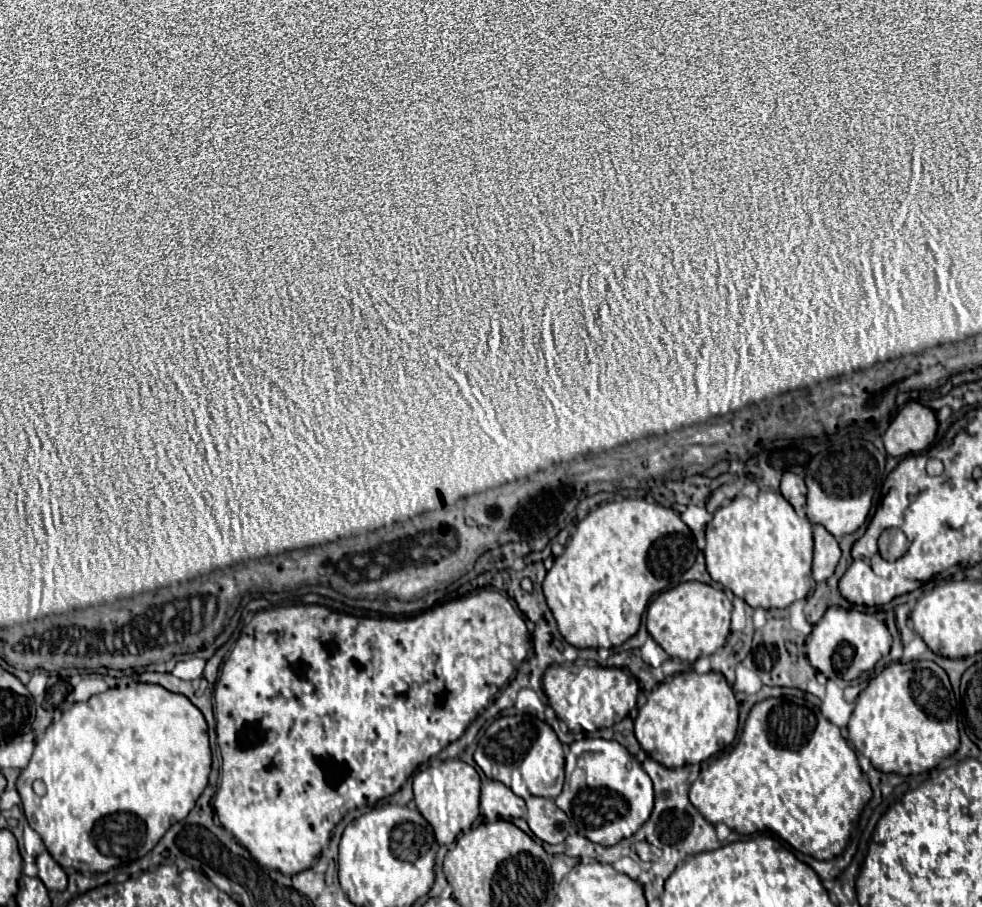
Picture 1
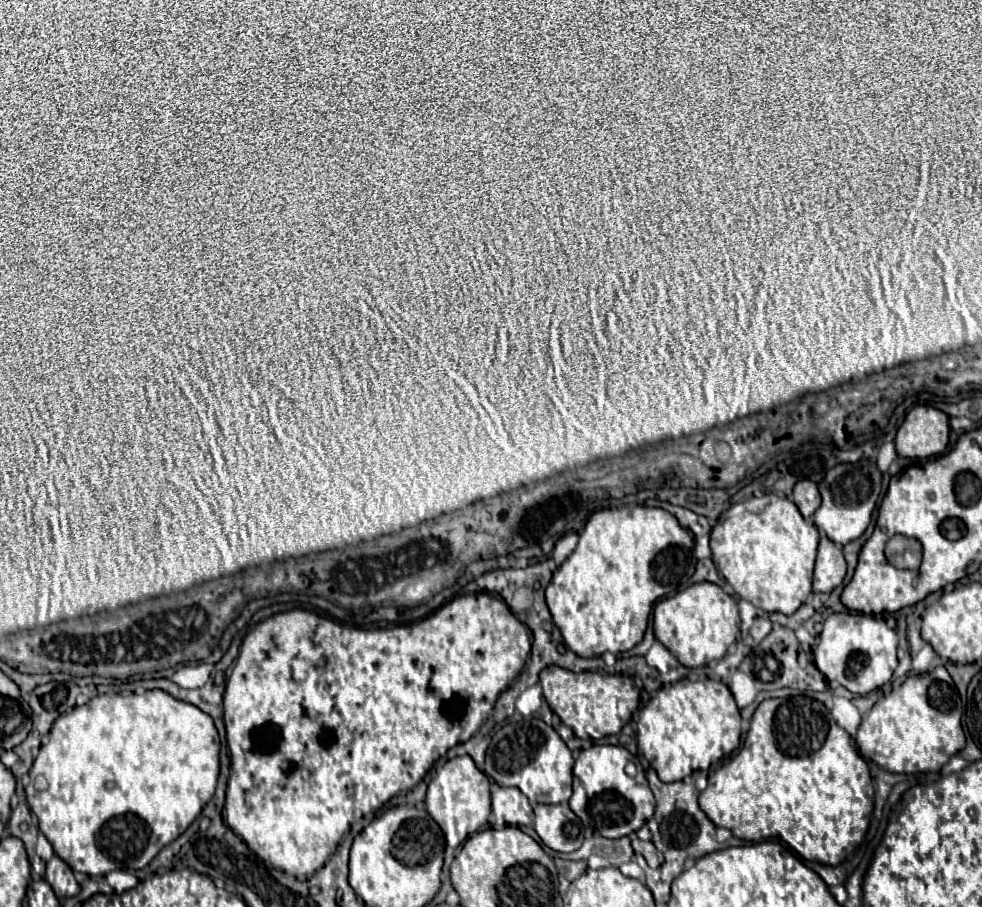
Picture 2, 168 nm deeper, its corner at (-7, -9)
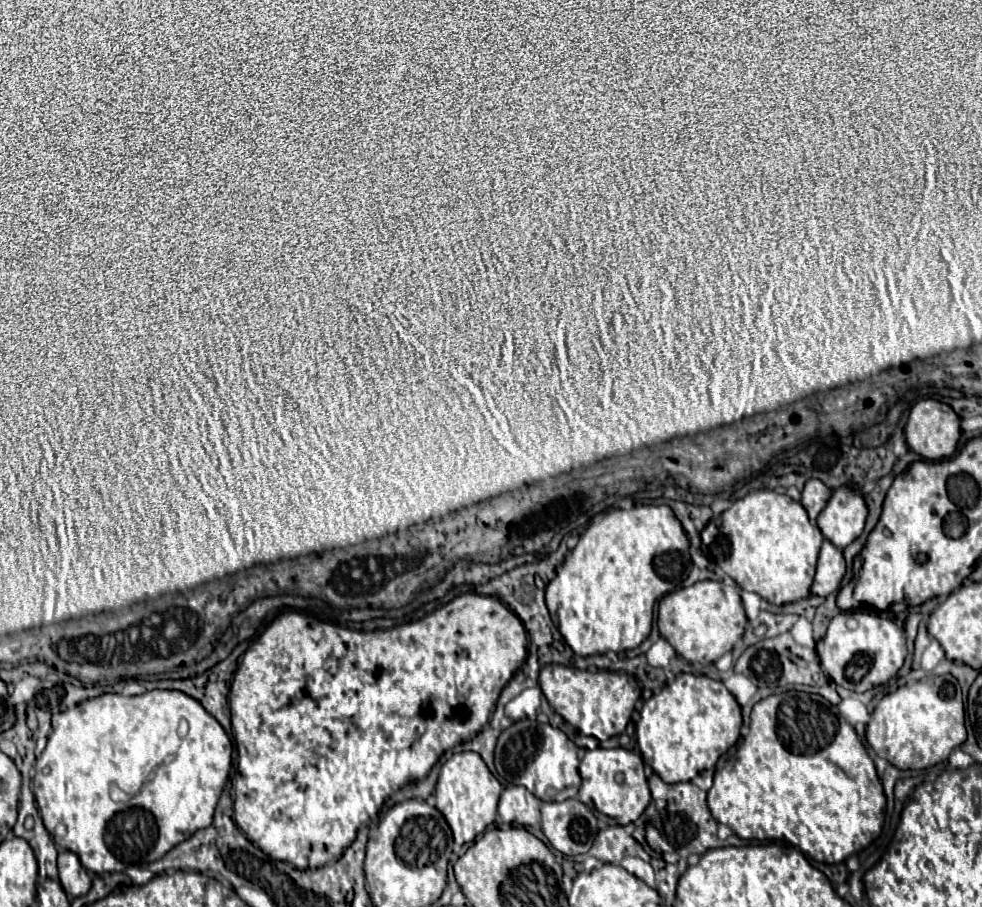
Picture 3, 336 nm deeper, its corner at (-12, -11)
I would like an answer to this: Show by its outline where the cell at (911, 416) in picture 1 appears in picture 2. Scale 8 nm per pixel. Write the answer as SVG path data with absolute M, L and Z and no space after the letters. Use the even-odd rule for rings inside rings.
M927 405L913 407L897 431L895 445L901 457L925 459L945 451L949 443L949 417Z

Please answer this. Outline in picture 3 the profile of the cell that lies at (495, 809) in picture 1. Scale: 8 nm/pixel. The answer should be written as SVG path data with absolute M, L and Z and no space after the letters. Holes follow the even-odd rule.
M510 785L502 791L498 801L498 822L522 827L538 827L540 825L540 805L528 789Z

